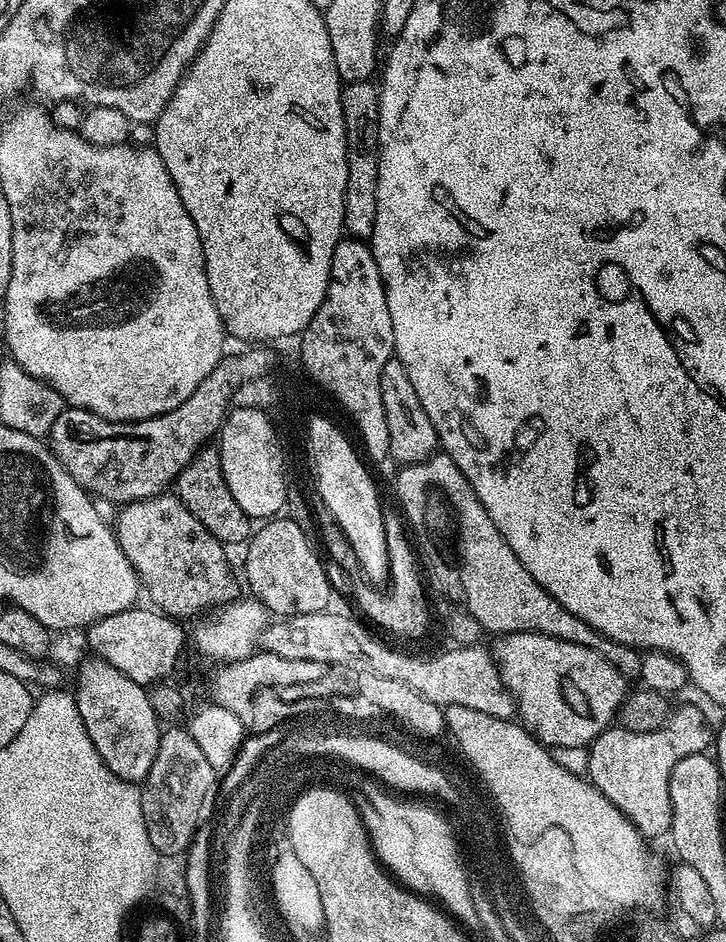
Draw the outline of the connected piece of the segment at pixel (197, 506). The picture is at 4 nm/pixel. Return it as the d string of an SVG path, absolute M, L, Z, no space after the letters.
M205 446L197 452L176 479L174 492L180 497L186 510L190 510L190 514L194 514L194 518L198 518L198 522L202 522L202 526L206 526L206 530L214 534L214 538L218 538L221 544L243 545L251 537L254 521L245 514L242 506L238 506L238 502L234 502L234 494L230 494L230 486L226 486L226 478L222 474L220 453L215 447Z

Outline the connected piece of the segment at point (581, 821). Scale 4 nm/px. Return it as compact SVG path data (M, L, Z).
M450 706L444 709L444 727L456 739L460 747L459 755L479 765L480 772L487 776L507 812L508 821L511 821L512 828L520 837L538 833L550 824L564 824L568 828L567 833L575 841L576 864L579 865L584 883L591 885L604 897L609 897L619 907L656 910L663 902L664 892L666 896L666 868L664 872L663 866L654 857L648 856L644 849L645 837L594 787L591 780L575 776L558 766L551 758L549 749L523 724L515 719L503 720L482 714L482 710L470 710L470 706Z

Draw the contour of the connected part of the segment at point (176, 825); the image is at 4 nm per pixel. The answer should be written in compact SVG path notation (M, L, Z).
M167 727L160 736L158 754L141 787L143 820L151 845L161 856L185 853L202 822L212 816L220 776L185 728Z

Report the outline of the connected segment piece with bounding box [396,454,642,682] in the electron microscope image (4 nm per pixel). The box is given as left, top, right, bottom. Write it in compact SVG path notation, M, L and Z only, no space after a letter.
M433 454L417 464L405 464L399 471L396 476L396 496L400 499L401 508L399 511L418 545L427 575L428 572L432 575L432 580L436 583L437 590L444 595L445 601L459 602L466 611L474 614L474 618L478 618L485 633L537 632L558 636L562 632L565 640L602 654L602 658L606 658L606 662L610 662L610 666L614 666L614 670L618 670L618 674L622 674L628 681L639 681L642 670L641 653L622 642L606 638L601 632L595 632L586 622L582 622L582 618L574 618L574 614L570 614L570 610L566 610L562 602L558 602L549 592L542 590L542 586L538 586L534 578L530 578L526 566L518 562L518 554L514 554L514 550L506 546L502 534L498 534L498 526L494 526L482 502L478 502L466 474L462 474L462 470L454 466L449 456Z

